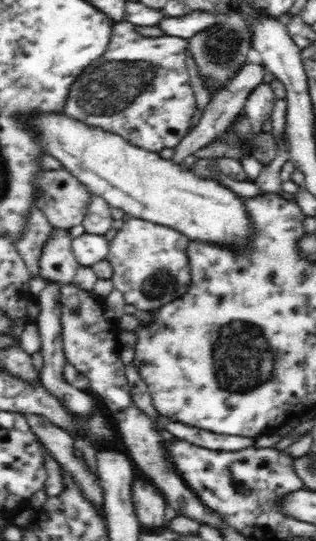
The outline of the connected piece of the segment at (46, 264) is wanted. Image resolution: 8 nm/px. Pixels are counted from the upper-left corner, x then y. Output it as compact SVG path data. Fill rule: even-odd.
M56 228L55 237L48 239L39 259L39 276L59 284L74 283L76 269L79 267L71 247L69 230Z

